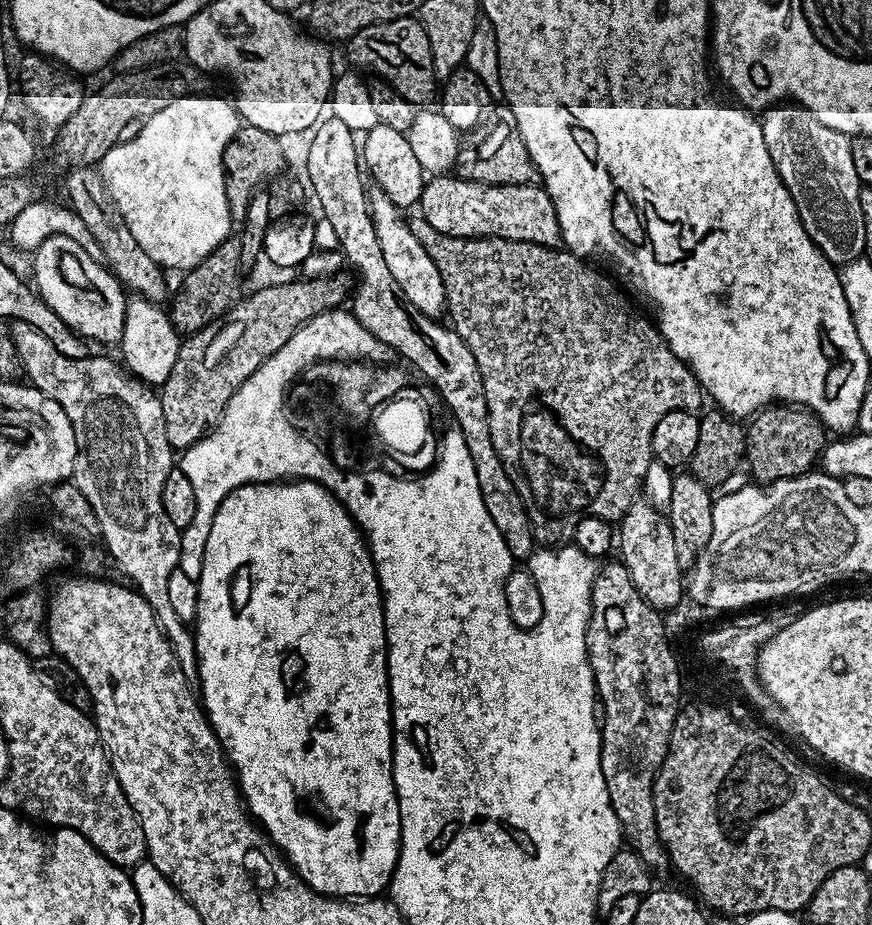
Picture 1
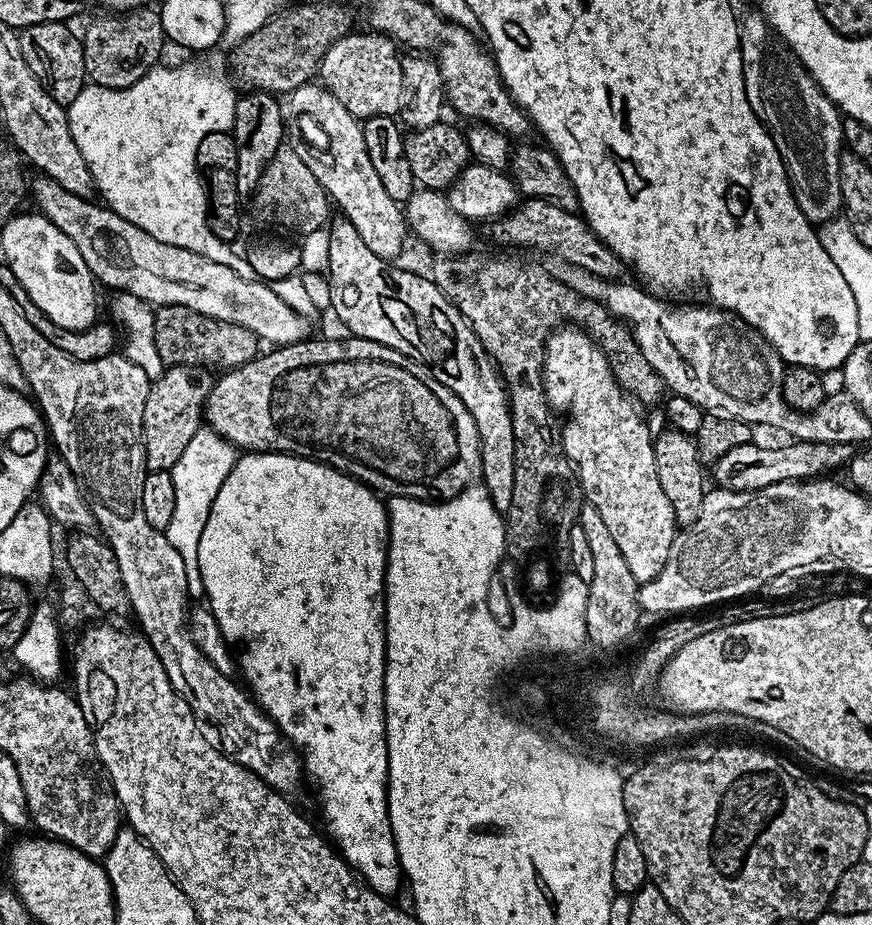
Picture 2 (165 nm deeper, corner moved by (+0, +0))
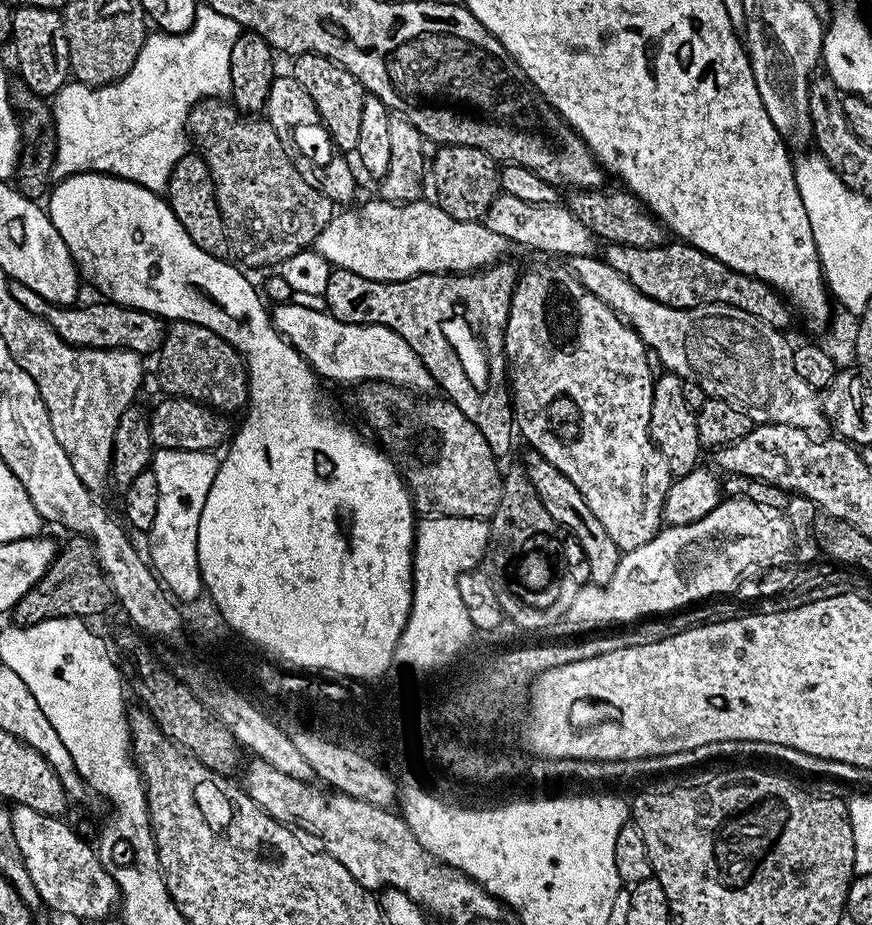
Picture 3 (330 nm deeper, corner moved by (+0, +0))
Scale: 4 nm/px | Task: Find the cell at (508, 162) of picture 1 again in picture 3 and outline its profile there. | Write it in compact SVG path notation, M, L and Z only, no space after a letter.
M577 188L567 193L567 206L597 241L610 244L625 244L639 248L660 247L669 243L670 233L664 223L652 215L631 192L619 190L607 196L600 188Z

